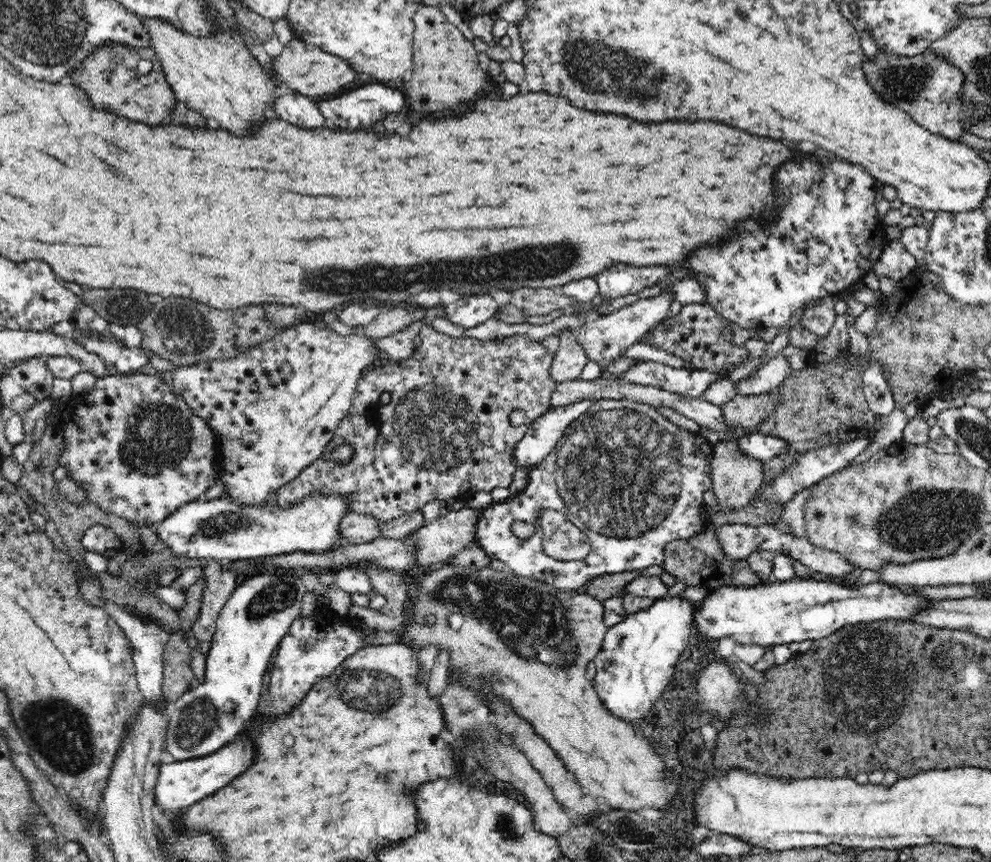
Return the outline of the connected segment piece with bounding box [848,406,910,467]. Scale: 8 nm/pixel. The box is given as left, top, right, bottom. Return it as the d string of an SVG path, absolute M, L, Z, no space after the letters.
M896 407L893 412L888 416L876 417L874 423L874 437L873 442L864 450L860 452L856 458L849 462L848 466L857 465L865 462L875 454L879 449L886 449L896 441L903 439L903 430L910 422L907 415L904 413L903 408Z

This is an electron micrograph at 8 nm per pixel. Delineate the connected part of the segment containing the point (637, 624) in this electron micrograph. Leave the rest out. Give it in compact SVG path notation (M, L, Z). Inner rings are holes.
M682 595L660 598L647 609L628 614L622 623L608 628L603 649L593 660L597 671L592 685L612 714L627 722L648 714L668 688L674 666L689 643L696 608L698 606Z

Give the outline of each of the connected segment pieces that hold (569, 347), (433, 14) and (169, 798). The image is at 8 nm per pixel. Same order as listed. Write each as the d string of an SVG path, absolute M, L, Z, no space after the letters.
M564 328L558 335L560 341L551 362L551 379L556 383L578 379L589 358L577 341L575 330Z
M420 5L413 22L413 63L405 81L407 104L418 112L460 112L460 106L478 99L476 94L490 76L478 63L479 52L435 6Z
M238 738L234 744L221 747L212 755L203 758L175 761L162 764L155 784L155 797L158 810L180 810L182 806L190 806L200 802L202 798L214 794L222 786L228 786L238 774L242 774L254 758L254 744L252 740Z

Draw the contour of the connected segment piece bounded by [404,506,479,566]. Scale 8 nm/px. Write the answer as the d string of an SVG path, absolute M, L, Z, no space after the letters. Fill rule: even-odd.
M468 506L457 511L444 509L437 520L421 526L404 541L415 544L415 548L417 548L415 550L415 562L418 566L430 566L430 564L442 562L449 563L451 557L456 556L462 549L476 541L475 530L478 520L479 513Z

